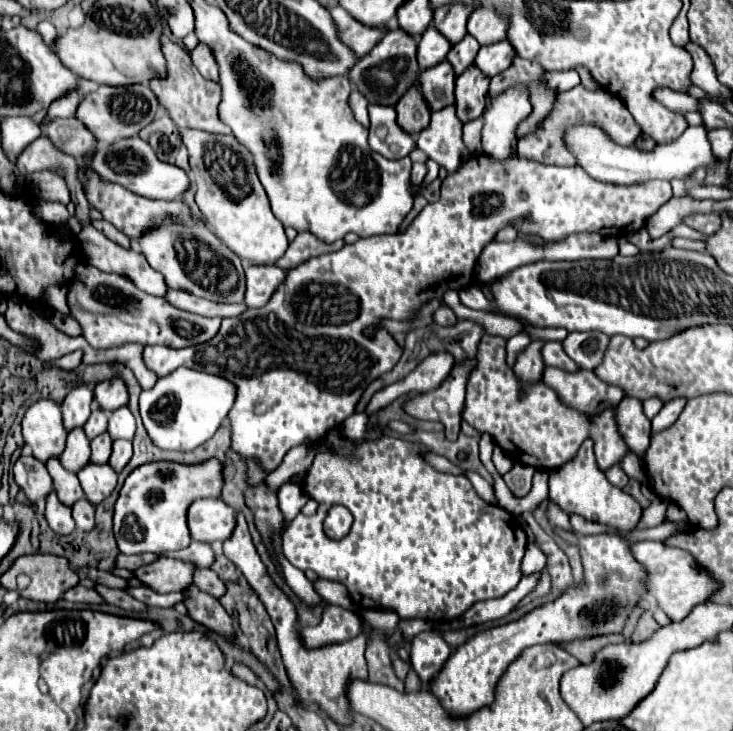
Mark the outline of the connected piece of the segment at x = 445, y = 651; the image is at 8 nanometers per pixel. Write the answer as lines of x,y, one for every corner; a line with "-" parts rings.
440,630
420,632
410,646
410,664
424,684
444,666
450,656
450,646
442,638

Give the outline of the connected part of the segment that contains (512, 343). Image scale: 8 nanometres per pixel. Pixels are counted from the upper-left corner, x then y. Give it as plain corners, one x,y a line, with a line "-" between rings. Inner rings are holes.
520,330
516,336
512,336
512,338
508,340
508,364
510,364
510,366
514,366
514,356
516,356
520,350
524,350
530,342
532,342
532,338
530,338
530,334
528,334
526,330

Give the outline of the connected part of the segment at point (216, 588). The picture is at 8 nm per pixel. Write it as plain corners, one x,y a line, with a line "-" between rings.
210,568
196,570
194,572
194,584
200,590
208,592
210,596
214,596
214,598
220,598
224,594
224,588
226,588
226,584
220,580
220,576
214,570
210,570

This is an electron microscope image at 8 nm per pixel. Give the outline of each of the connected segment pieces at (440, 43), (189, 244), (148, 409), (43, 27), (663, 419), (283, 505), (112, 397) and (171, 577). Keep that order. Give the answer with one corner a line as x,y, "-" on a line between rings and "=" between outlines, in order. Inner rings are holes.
430,24
418,42
418,64
420,64
420,68
426,70
426,68
440,64
442,60
446,60
446,54
450,48
452,48
452,44
440,34
438,28
432,28
432,24
=
194,218
194,224
172,224
172,222
164,222
160,224
160,228
156,228
156,232
146,232
140,240
140,250
146,256
148,264
158,270
164,276
164,282
168,288
176,288
176,290
184,290
190,292
194,296
202,296
214,302
244,302
244,290
242,282
240,286
232,286
226,292
218,292
218,278
216,278
216,286
204,284
200,286
198,282
194,282
194,278
186,272
186,268
190,264
196,264
196,252
204,252
204,246
222,246
222,242
198,220
=
178,368
172,374
160,378
154,388
142,390
140,416
154,446
160,450
190,452
216,434
234,404
234,396
236,390
232,382
224,380
222,376
=
40,22
36,30
42,34
42,38
44,38
44,42
46,42
48,46
54,46
54,42
56,42
56,38
58,38
58,32
56,32
56,28
54,28
50,22
=
676,398
667,402
660,412
651,420
651,436
670,427
677,420
687,402
686,398
=
282,484
280,486
280,510
284,512
284,518
290,522
300,508
308,502
308,496
304,494
302,488
292,488
292,484
=
112,378
98,382
94,388
94,400
104,408
106,412
112,412
124,404
128,404
128,386
122,378
=
158,558
152,564
144,564
134,570
134,576
154,592
182,592
192,582
192,572
196,568
192,564
184,564
182,560

